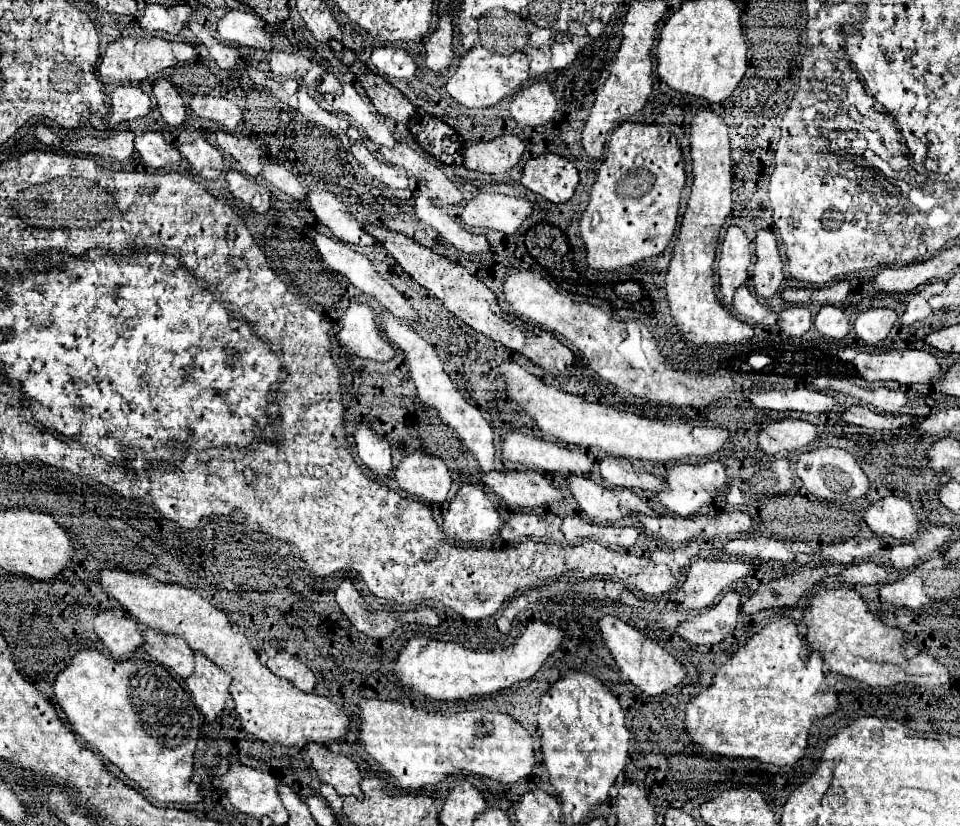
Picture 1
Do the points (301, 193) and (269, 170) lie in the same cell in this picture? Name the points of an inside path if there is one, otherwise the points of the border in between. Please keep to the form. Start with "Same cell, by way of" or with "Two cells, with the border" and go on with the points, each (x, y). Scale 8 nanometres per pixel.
Same cell, by way of (285, 180)

